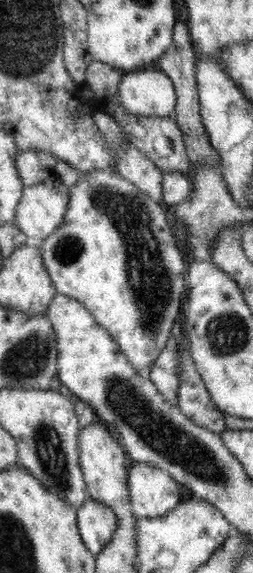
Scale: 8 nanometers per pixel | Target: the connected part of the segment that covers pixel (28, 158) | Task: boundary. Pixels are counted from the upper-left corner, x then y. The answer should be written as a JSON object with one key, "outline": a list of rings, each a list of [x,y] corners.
{"outline":[[[43,150],[19,151],[16,154],[16,169],[25,187],[43,182],[54,174],[57,157]]]}

